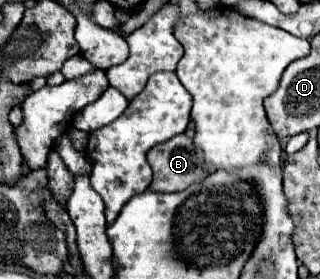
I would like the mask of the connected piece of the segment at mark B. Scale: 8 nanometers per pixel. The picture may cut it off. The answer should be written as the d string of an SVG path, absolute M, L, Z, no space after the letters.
M185 134L153 146L147 154L147 162L153 168L151 192L177 192L185 190L193 182L205 178L201 150L193 146L193 140Z

